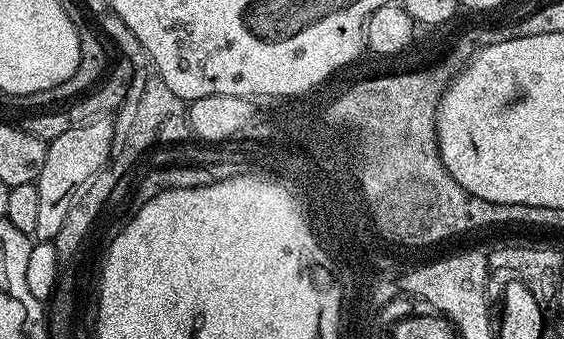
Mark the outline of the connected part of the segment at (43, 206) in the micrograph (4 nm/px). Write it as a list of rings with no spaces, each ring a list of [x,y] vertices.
[[[102,116],[88,122],[88,124],[72,127],[48,143],[45,164],[42,165],[36,182],[38,195],[40,197],[40,208],[39,215],[36,219],[34,237],[38,241],[54,241],[62,225],[65,224],[65,216],[69,210],[70,197],[74,190],[79,188],[79,185],[86,181],[89,176],[93,176],[95,172],[106,165],[103,158],[108,155],[109,140],[113,138],[114,131],[114,121],[110,117]]]

